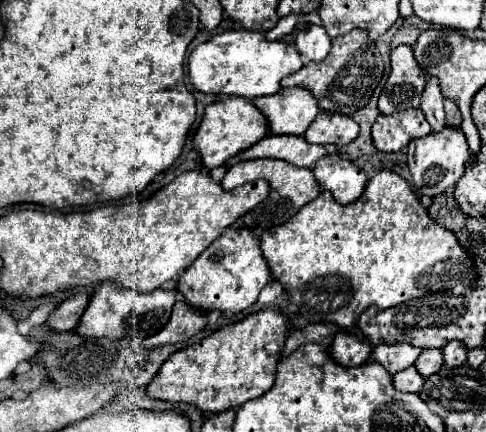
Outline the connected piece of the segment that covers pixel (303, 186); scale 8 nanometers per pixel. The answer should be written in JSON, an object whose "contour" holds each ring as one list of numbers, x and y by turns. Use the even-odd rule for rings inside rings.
{"contour":[[262,158,262,160,244,160,244,162,238,162,234,166,228,168,226,176,222,178,220,186,224,190,232,190,236,186,242,186,246,182,252,182,252,180,258,180,258,178,264,178,270,182,272,186,272,196,268,196,268,202,262,202,258,208,258,212,250,210,246,216,244,216,244,224,248,228,252,228,258,236,266,230,266,228,272,228,272,226,278,226,278,224,284,224,286,220,290,220,300,208,304,208,308,202,316,200,318,194,320,194,320,184,314,176,314,172,310,168,298,168,286,160,274,160,274,158],[268,212,282,212,282,214,268,214]]}

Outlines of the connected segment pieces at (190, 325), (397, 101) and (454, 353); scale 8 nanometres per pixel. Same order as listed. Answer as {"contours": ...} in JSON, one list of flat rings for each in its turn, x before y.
{"contours":[[[184,300,174,304,172,316,168,324,154,336,148,336,144,340,144,346,158,346,158,344,174,344,174,342,184,342,198,334,208,322,208,316,200,316,200,312,192,312]],[[400,44,390,54,392,72,380,94,378,110,384,114,418,108,428,74,416,64,412,46]],[[460,340,448,342,448,344,444,346,444,360,446,360,446,366,448,366,448,368,462,366,462,364,466,364,466,360,468,360,468,350,464,348,464,344,460,344]]]}

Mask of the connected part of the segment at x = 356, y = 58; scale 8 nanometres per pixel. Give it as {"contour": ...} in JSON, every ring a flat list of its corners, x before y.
{"contour":[[360,30,338,36,332,40,332,52,320,62,306,62,298,72,286,76,282,86,304,86,310,88,318,98,318,106,330,112,342,112,352,116,356,110,364,108,384,76,384,60,376,44,364,36]]}

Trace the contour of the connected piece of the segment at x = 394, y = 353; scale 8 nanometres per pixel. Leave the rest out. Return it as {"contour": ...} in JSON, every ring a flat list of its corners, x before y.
{"contour":[[378,344,372,352,372,358,380,362,390,374,396,374,408,366,412,366,422,348,416,348,414,344]]}

